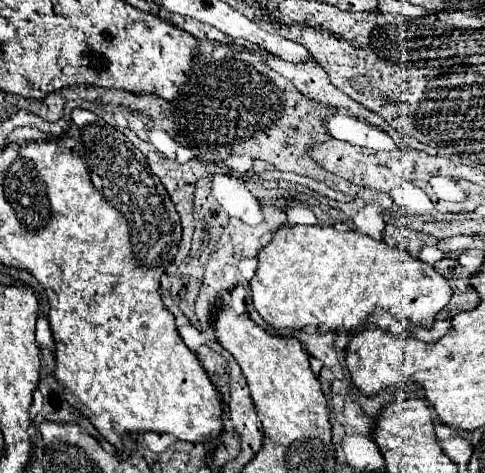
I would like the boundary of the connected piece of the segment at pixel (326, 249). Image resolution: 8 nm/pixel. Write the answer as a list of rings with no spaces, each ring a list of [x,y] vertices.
[[[281,226],[271,242],[259,250],[257,258],[257,274],[249,280],[253,306],[259,316],[277,330],[305,328],[311,324],[325,326],[333,332],[351,332],[367,322],[373,308],[385,308],[399,318],[409,318],[413,324],[429,328],[435,322],[435,314],[443,310],[453,296],[451,286],[433,266],[357,230],[339,232],[333,226]]]

